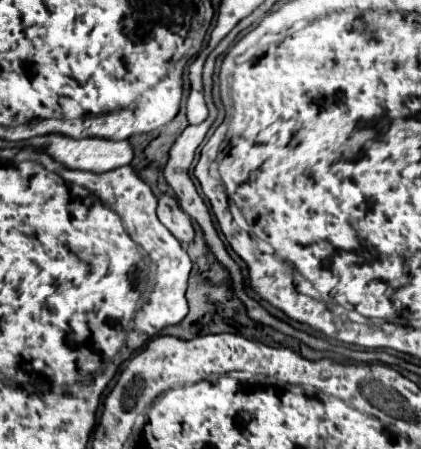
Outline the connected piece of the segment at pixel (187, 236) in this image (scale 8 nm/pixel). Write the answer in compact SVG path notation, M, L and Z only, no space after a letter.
M162 195L158 199L158 219L180 243L194 243L194 225L190 217L178 207L178 201L174 197Z

